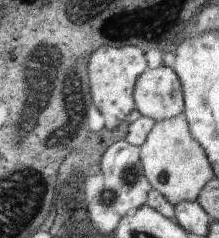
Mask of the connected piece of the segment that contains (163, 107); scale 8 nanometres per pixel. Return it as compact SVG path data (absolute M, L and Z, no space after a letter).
M171 67L148 69L136 83L136 109L156 121L176 118L186 110L184 86Z

